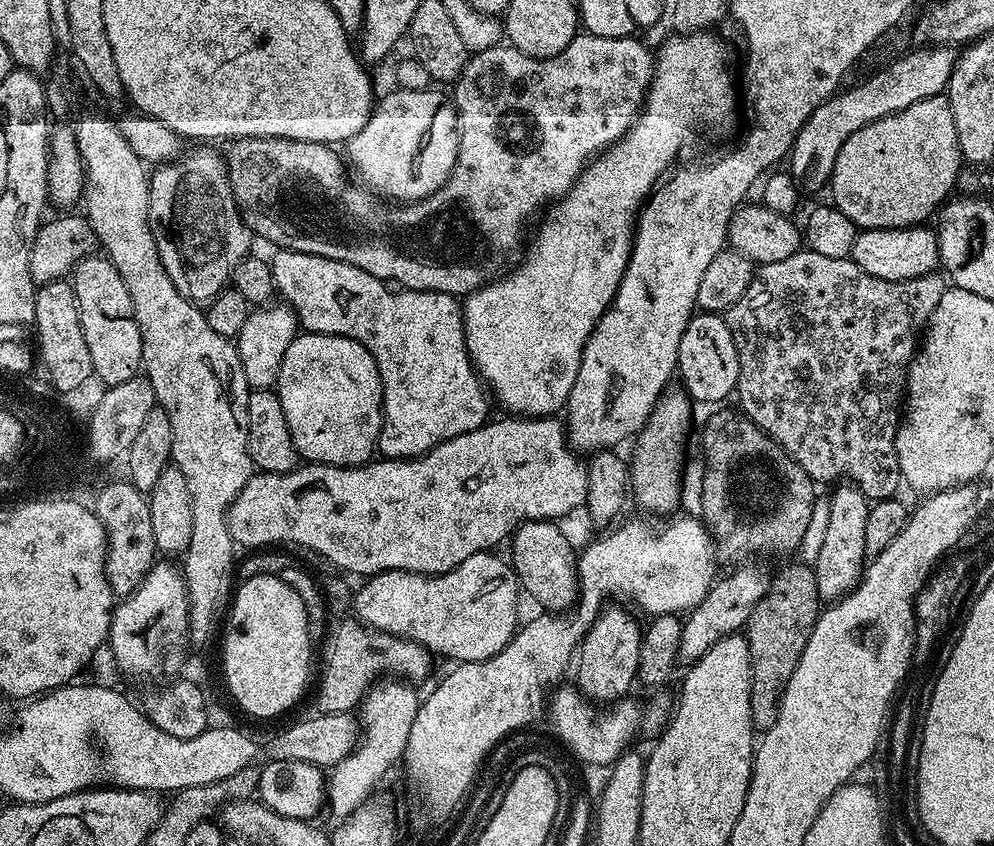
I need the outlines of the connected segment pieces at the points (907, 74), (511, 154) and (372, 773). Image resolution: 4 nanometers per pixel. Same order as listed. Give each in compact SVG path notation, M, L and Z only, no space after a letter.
M937 44L916 46L911 50L913 52L890 61L869 80L864 80L853 88L845 87L837 91L836 95L822 102L822 106L818 106L814 114L810 114L810 118L796 135L790 153L792 177L805 193L816 192L823 184L825 187L831 181L838 150L842 150L850 134L862 130L862 126L870 126L870 122L878 122L878 118L898 114L898 110L906 110L906 106L914 106L914 102L922 102L922 98L941 95L947 89L950 74L954 74L957 49L950 44Z
M578 34L570 42L570 46L566 46L566 50L562 50L562 54L545 60L530 58L511 46L493 46L481 52L471 53L468 57L468 65L454 82L454 89L456 88L454 103L461 121L466 122L466 134L461 135L454 170L448 175L447 182L434 194L427 196L425 200L413 200L401 203L399 206L388 206L392 208L379 208L376 205L377 197L367 188L356 182L348 184L349 173L346 171L346 164L341 153L339 156L336 153L339 151L327 144L279 138L267 140L237 139L229 147L233 148L226 152L226 163L228 175L232 181L232 190L236 194L244 223L252 229L259 239L261 236L262 239L269 240L274 246L273 249L301 252L302 254L318 254L322 258L346 262L350 266L358 266L358 270L366 270L366 274L379 280L398 282L401 289L404 290L445 292L457 298L463 298L470 292L477 292L479 288L491 284L493 280L509 271L508 259L515 254L516 247L519 246L520 239L524 236L524 227L527 226L528 219L539 208L545 207L544 209L547 209L553 202L563 200L575 188L576 181L580 179L585 168L589 167L590 162L595 161L601 154L607 153L613 146L619 145L624 137L632 131L640 115L640 109L644 107L644 100L648 97L648 88L652 85L654 67L653 49L651 47L648 49L642 41L636 39L635 35L626 38L598 38L597 36Z
M388 678L376 682L368 689L358 707L360 738L356 749L342 762L338 762L326 776L326 808L342 821L358 805L373 795L372 787L380 780L380 775L399 761L406 750L410 728L420 709L421 697L411 683L400 678Z

